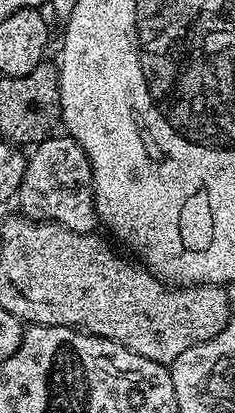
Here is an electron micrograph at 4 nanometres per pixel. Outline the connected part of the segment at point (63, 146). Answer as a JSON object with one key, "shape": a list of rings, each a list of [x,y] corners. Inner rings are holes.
{"shape":[[[67,136],[56,137],[43,138],[41,142],[31,147],[30,153],[27,155],[26,172],[22,176],[18,195],[19,213],[23,217],[31,218],[34,222],[57,222],[59,226],[70,228],[70,232],[91,234],[98,226],[96,201],[92,191],[92,165],[86,152],[82,152],[82,144],[78,144],[73,138]]]}

